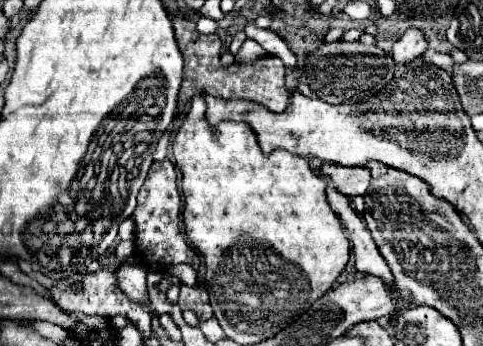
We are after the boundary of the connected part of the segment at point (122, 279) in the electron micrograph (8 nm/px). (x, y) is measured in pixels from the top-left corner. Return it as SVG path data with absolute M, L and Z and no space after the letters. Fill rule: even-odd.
M121 264L115 278L119 292L123 292L129 300L143 304L143 308L151 310L149 290L147 290L147 270L143 266Z

